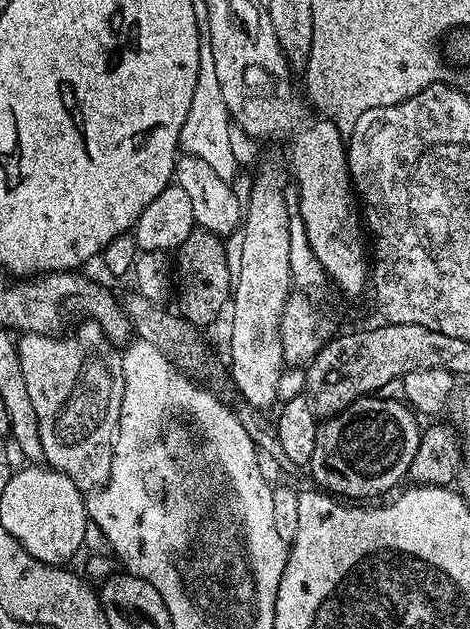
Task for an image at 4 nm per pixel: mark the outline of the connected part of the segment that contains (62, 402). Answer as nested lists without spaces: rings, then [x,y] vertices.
[[[86,319],[83,322],[83,325],[71,337],[58,337],[62,335],[51,335],[49,333],[22,333],[17,338],[16,348],[20,359],[20,371],[24,371],[24,383],[28,383],[28,395],[32,395],[32,408],[36,411],[36,419],[40,427],[40,443],[44,443],[45,464],[49,468],[58,470],[59,473],[68,475],[68,479],[72,479],[72,483],[76,483],[78,489],[93,491],[102,488],[106,480],[110,478],[114,433],[118,429],[120,403],[124,399],[124,367],[122,366],[122,353],[119,346],[106,338],[104,331],[95,321]]]

